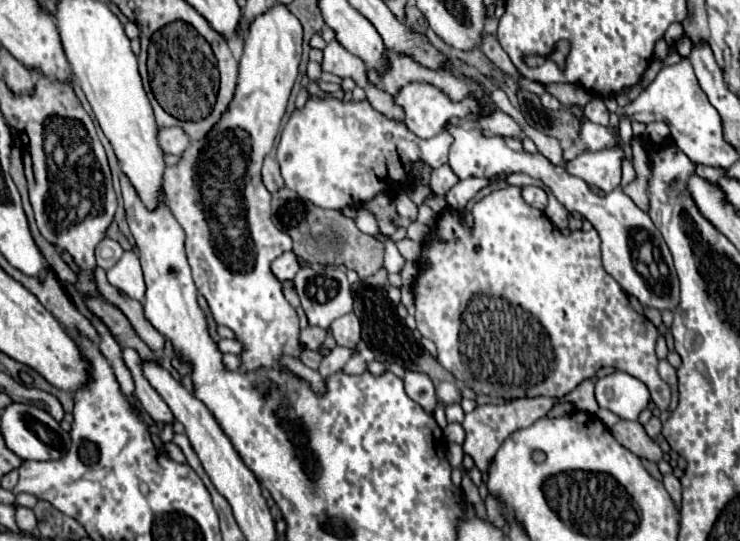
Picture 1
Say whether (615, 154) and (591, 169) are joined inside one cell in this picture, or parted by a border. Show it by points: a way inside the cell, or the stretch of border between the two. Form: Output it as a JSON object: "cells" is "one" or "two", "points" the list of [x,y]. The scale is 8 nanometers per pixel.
{"cells":"one","points":[[601,162]]}

